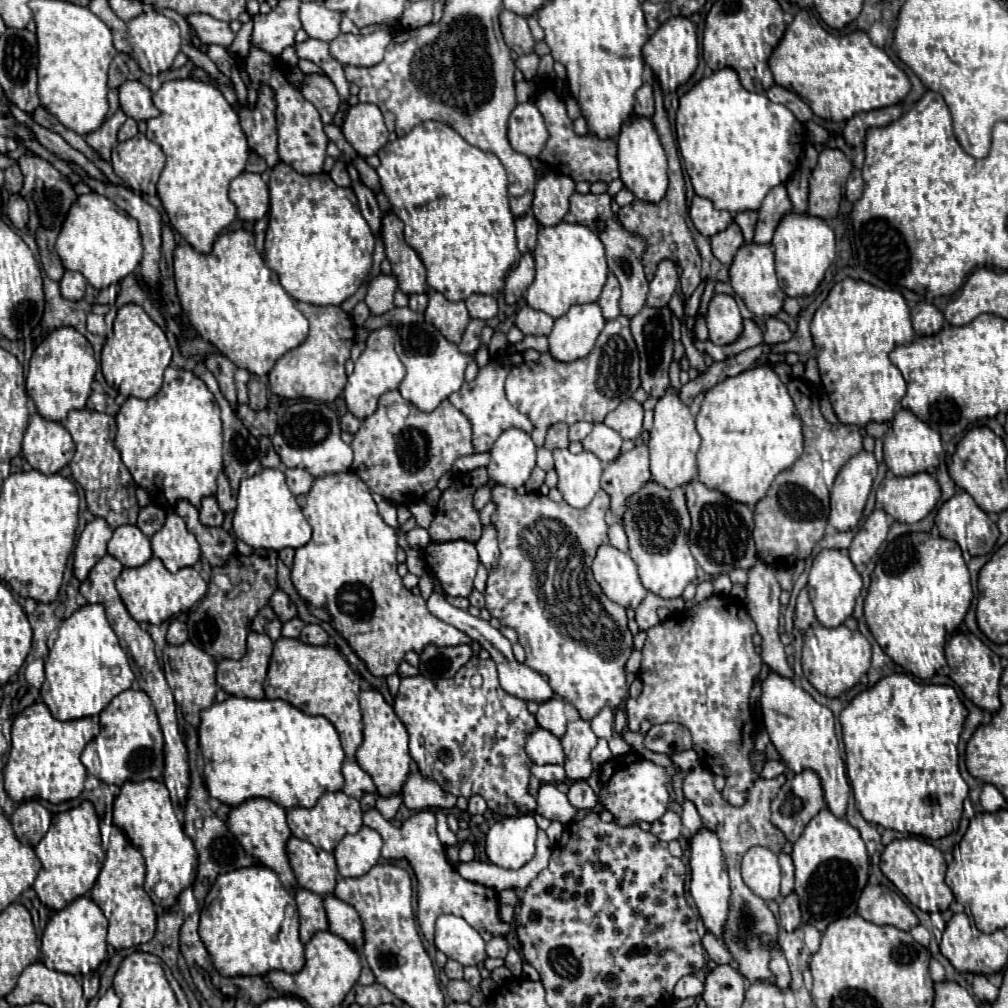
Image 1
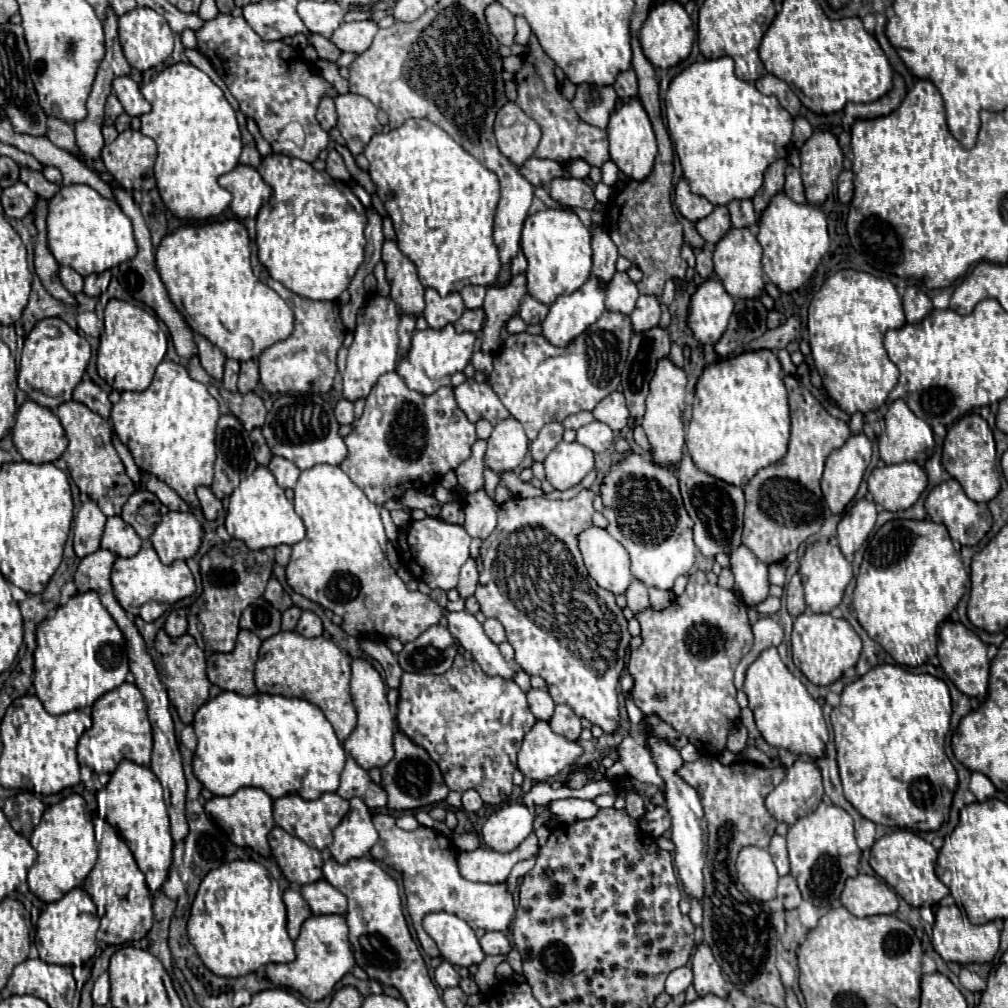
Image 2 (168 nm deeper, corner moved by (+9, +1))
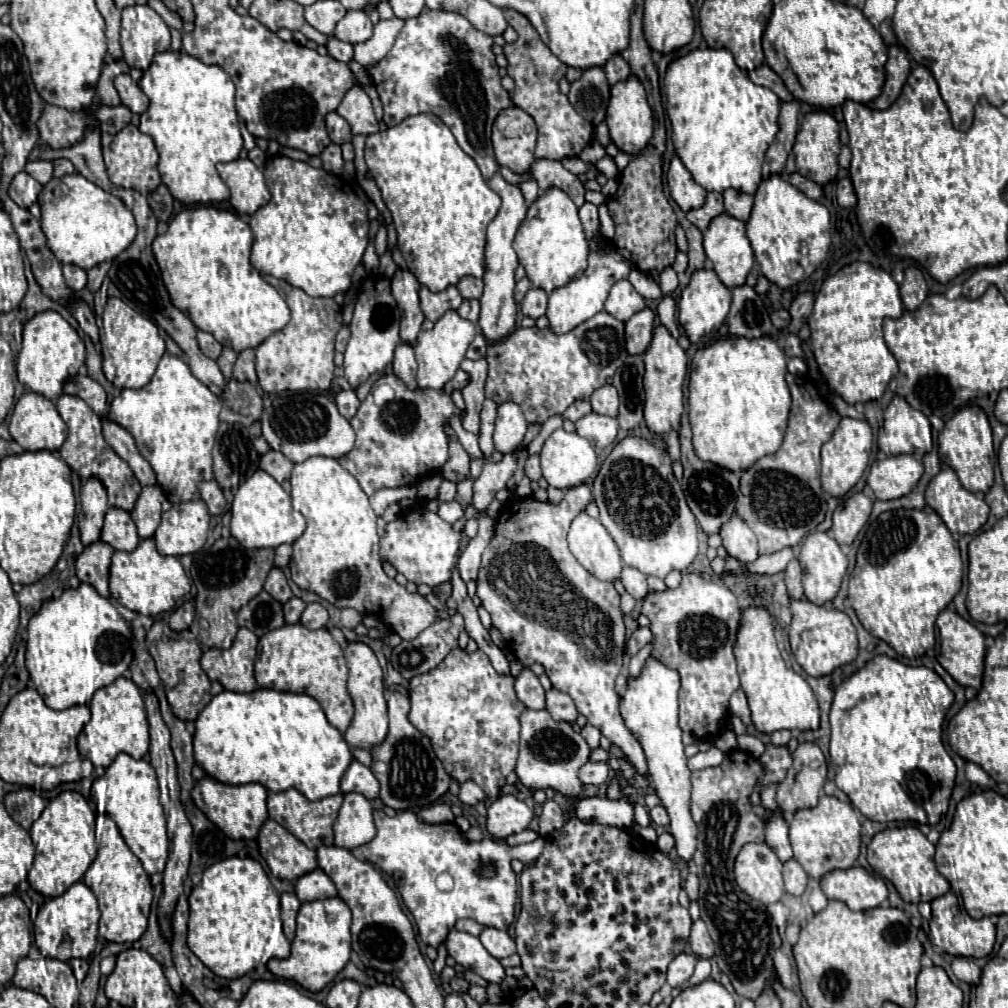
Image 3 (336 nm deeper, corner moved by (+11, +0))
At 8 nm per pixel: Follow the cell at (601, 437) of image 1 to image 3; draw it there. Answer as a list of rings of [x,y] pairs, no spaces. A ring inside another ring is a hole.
[[[590,413],[576,421],[576,433],[586,437],[596,449],[610,447],[618,435],[618,421],[606,415]]]

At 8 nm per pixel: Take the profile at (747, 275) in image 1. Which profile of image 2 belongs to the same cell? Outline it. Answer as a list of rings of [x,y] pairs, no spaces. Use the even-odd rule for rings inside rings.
[[[730,228],[714,248],[714,272],[724,284],[726,292],[734,298],[758,298],[764,290],[762,282],[762,246],[748,228]]]

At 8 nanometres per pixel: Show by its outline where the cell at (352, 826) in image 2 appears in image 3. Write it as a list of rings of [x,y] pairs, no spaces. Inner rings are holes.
[[[346,793],[344,803],[338,811],[338,819],[334,823],[334,841],[340,843],[334,845],[352,851],[372,841],[374,835],[376,835],[376,827],[368,799],[358,793]]]

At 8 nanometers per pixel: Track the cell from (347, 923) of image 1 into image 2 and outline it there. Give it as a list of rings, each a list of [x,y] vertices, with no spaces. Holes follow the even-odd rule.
[[[324,878],[304,884],[300,892],[314,914],[346,914],[346,896]]]

